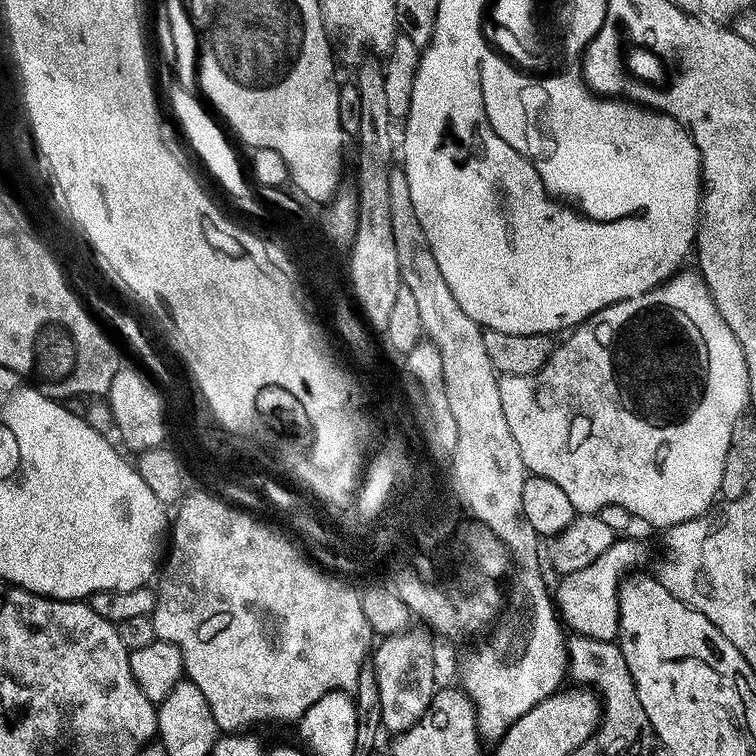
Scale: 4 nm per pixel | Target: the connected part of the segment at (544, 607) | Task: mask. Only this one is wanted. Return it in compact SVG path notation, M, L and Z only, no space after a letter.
M510 588L505 591L504 605L498 625L494 626L482 644L461 658L459 687L476 707L476 726L485 747L492 748L508 732L509 726L528 713L545 698L559 691L567 677L568 653L566 638L555 610L551 593L544 588Z

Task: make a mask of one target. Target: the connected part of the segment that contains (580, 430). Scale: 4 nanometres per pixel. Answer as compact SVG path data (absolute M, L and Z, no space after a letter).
M688 271L677 272L675 276L638 298L606 306L598 314L576 325L563 337L565 340L561 344L559 341L553 347L552 356L546 366L542 366L542 370L534 375L499 377L503 413L527 471L531 475L550 478L550 482L555 482L564 491L566 498L570 498L577 513L596 514L604 510L600 508L625 508L630 515L653 524L659 530L667 530L675 524L705 515L721 495L720 483L726 452L730 447L730 434L734 422L745 415L749 407L748 371L742 346L738 346L738 338L734 338L730 326L726 326L722 314L718 314L718 306L714 306L714 298L699 271Z

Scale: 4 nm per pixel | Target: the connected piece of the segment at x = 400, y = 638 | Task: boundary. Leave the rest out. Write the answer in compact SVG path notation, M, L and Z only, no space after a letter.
M409 627L396 635L385 635L370 656L370 672L372 668L372 676L376 679L376 704L380 707L378 724L388 734L410 730L410 726L426 714L426 706L430 706L438 687L436 660L432 657L433 637L423 627L417 627Z

